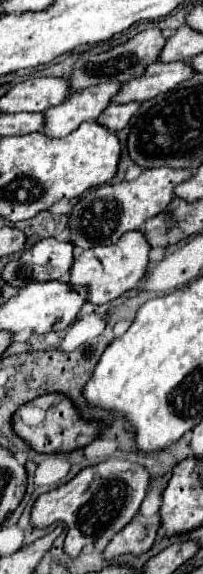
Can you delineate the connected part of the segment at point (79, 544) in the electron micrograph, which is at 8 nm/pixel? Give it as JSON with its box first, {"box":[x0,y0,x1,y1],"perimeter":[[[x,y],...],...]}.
{"box":[32,458,150,558],"perimeter":[[[108,458],[100,464],[84,468],[70,482],[42,494],[32,508],[32,522],[38,528],[46,528],[58,520],[68,520],[68,536],[64,550],[74,558],[86,546],[90,548],[102,532],[112,528],[122,530],[138,512],[150,484],[150,474],[140,464]]]}

